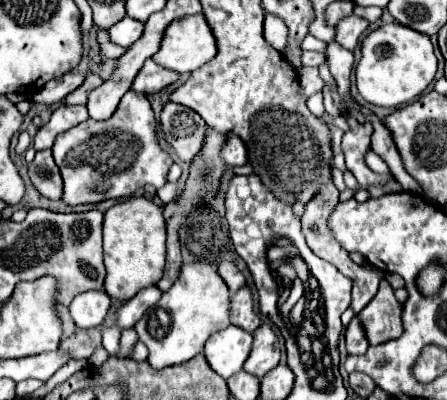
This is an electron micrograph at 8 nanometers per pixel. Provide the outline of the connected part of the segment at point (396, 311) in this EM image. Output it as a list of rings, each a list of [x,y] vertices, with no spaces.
[[[382,278],[378,294],[358,314],[368,342],[376,346],[386,340],[398,338],[402,334],[400,314],[402,314],[402,304],[396,300],[394,290],[388,284],[388,280]]]

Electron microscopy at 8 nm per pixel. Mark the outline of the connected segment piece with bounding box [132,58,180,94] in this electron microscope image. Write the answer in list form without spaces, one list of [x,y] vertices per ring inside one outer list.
[[[148,58],[142,66],[142,70],[138,72],[138,76],[134,78],[132,90],[134,92],[142,92],[142,94],[156,94],[160,90],[164,90],[166,86],[174,84],[180,78],[180,74],[166,70],[158,64],[152,62],[152,58]]]

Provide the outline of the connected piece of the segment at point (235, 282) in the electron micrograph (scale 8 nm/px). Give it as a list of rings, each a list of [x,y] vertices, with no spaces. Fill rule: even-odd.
[[[220,262],[220,264],[218,264],[218,274],[222,276],[222,280],[226,282],[226,286],[230,288],[232,294],[234,294],[238,288],[244,286],[244,276],[240,274],[240,270],[236,268],[234,262]]]

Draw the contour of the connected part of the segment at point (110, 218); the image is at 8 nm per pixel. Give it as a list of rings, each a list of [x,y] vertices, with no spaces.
[[[134,196],[126,202],[118,202],[104,214],[104,266],[106,266],[106,282],[104,290],[112,300],[130,300],[142,288],[156,284],[162,278],[166,262],[166,224],[162,216],[162,208],[144,196]]]

